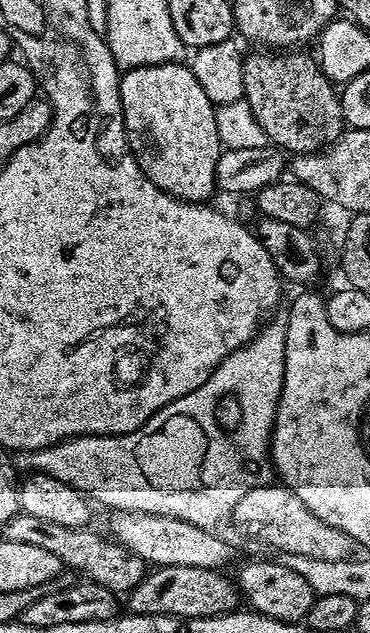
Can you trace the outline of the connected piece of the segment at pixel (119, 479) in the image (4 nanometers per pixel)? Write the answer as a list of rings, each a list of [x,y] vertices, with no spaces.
[[[283,316],[274,318],[269,325],[268,322],[261,324],[256,336],[242,348],[229,353],[205,385],[162,407],[142,427],[117,437],[69,437],[67,441],[59,441],[45,449],[20,453],[19,468],[28,473],[50,475],[74,487],[95,504],[97,501],[105,505],[108,511],[157,513],[194,523],[194,527],[202,527],[211,533],[223,530],[223,525],[233,520],[238,499],[249,491],[248,477],[256,480],[253,482],[264,483],[274,473],[270,438],[284,382],[285,335]]]

